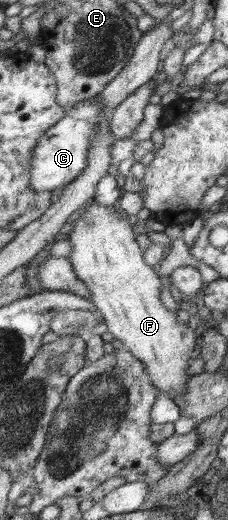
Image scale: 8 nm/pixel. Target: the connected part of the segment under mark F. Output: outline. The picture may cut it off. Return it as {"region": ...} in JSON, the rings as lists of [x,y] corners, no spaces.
{"region":[[[95,200],[91,205],[87,205],[85,211],[81,211],[78,220],[73,223],[74,229],[65,236],[72,247],[67,259],[71,262],[78,279],[88,287],[92,303],[99,310],[106,331],[110,332],[114,339],[120,340],[124,348],[134,357],[140,359],[144,369],[148,370],[148,378],[152,380],[158,393],[168,395],[170,398],[176,394],[184,394],[188,376],[192,376],[186,371],[186,366],[188,366],[190,358],[194,358],[194,354],[197,354],[198,342],[193,329],[179,323],[176,319],[176,313],[166,309],[162,303],[160,277],[153,268],[145,263],[143,251],[136,242],[137,236],[133,227],[124,219],[124,215],[116,211],[113,206],[105,207]]]}

